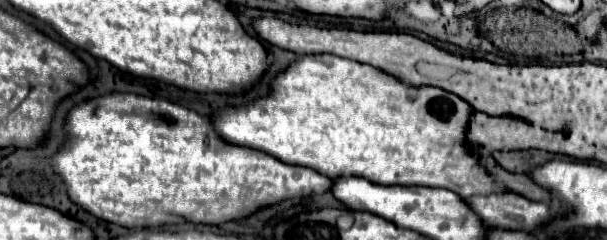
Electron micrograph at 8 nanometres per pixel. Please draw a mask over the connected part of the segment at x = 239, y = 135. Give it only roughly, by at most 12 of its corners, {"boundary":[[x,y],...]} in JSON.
{"boundary":[[337,55],[213,117],[331,179],[511,193],[473,107]]}

